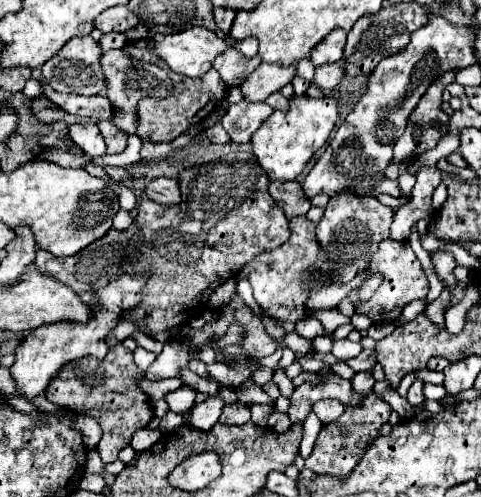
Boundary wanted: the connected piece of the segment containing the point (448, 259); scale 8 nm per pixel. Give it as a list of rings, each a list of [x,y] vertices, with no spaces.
[[[442,253],[438,257],[432,257],[432,261],[434,261],[434,267],[436,267],[436,273],[440,275],[440,279],[444,279],[446,287],[452,287],[456,283],[456,279],[452,275],[452,269],[456,267],[454,257],[448,255],[448,253]]]

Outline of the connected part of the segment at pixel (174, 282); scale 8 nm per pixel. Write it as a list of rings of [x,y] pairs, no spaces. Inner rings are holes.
[[[238,149],[224,157],[224,161],[218,163],[204,163],[204,173],[182,169],[180,171],[180,193],[182,201],[178,205],[158,205],[158,203],[146,203],[140,201],[138,215],[132,221],[132,225],[124,231],[110,229],[104,237],[90,243],[86,249],[78,251],[78,255],[72,257],[54,257],[46,251],[36,251],[34,265],[44,273],[54,277],[56,281],[68,285],[72,291],[96,291],[100,287],[106,287],[110,279],[116,275],[144,275],[148,277],[144,289],[142,289],[142,305],[146,307],[146,321],[132,321],[142,333],[158,333],[176,325],[186,325],[190,317],[198,315],[202,307],[206,305],[208,297],[212,295],[212,289],[216,289],[226,279],[240,273],[240,269],[252,261],[256,255],[264,251],[272,251],[288,241],[290,229],[288,219],[284,211],[274,203],[274,199],[268,193],[268,175],[262,171],[256,155],[250,149]],[[186,219],[198,219],[200,233],[190,235],[184,233],[182,223]]]

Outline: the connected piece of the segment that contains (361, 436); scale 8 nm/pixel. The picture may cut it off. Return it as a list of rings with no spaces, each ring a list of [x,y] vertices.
[[[366,395],[358,407],[346,405],[344,413],[334,423],[328,423],[322,427],[322,431],[316,439],[314,451],[306,459],[306,467],[312,469],[314,473],[330,473],[334,477],[344,479],[354,469],[358,459],[362,457],[366,443],[370,439],[378,437],[378,429],[388,421],[390,411],[392,411],[392,407],[378,395]]]

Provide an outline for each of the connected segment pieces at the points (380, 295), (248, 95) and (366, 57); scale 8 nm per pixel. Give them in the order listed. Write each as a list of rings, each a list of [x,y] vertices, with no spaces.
[[[386,239],[382,243],[382,247],[378,247],[372,263],[370,263],[370,269],[368,269],[368,279],[370,277],[376,277],[380,275],[382,277],[382,283],[378,285],[378,289],[374,291],[372,299],[370,301],[358,301],[358,291],[360,287],[352,289],[348,293],[348,297],[352,299],[354,307],[356,307],[356,313],[360,315],[366,315],[372,323],[378,323],[378,321],[396,321],[402,313],[402,309],[410,303],[410,301],[416,301],[416,299],[424,299],[426,293],[428,293],[428,279],[422,271],[422,265],[416,257],[416,253],[412,251],[412,247],[408,243],[402,243],[402,241],[394,241],[394,239]]]
[[[262,63],[240,85],[240,91],[244,95],[244,101],[258,103],[258,101],[264,101],[270,93],[280,91],[286,83],[292,81],[294,69],[296,69],[296,63],[294,63],[294,67],[278,67],[278,65]]]
[[[408,1],[408,3],[398,3],[398,5],[386,5],[378,11],[376,15],[376,25],[370,25],[370,29],[366,29],[362,33],[360,43],[356,45],[356,53],[348,59],[346,65],[346,75],[348,77],[360,77],[360,75],[368,75],[376,69],[376,65],[396,53],[398,49],[402,49],[408,41],[410,41],[410,33],[418,27],[422,27],[430,17],[430,11],[426,7],[422,7],[416,1]]]

